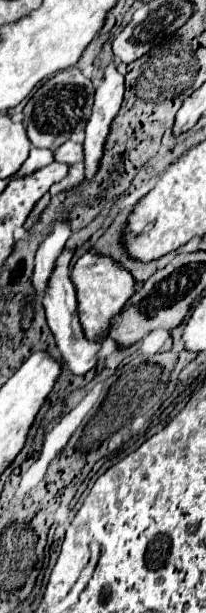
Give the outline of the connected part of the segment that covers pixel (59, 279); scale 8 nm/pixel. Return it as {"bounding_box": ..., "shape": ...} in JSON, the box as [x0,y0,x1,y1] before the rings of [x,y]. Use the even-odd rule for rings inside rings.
{"bounding_box":[42,249,100,375],"shape":[[[64,249],[60,253],[60,257],[56,259],[56,265],[54,265],[54,271],[48,279],[48,289],[42,297],[42,307],[44,307],[44,313],[46,313],[46,323],[50,327],[50,331],[54,333],[54,339],[56,339],[56,347],[62,355],[62,359],[66,361],[68,369],[74,373],[74,375],[84,375],[86,371],[90,371],[94,365],[96,365],[96,353],[100,349],[100,345],[94,345],[90,343],[84,335],[82,335],[82,327],[78,323],[78,315],[76,315],[76,291],[74,291],[74,285],[70,283],[70,259],[72,259],[74,251],[72,249]]]}

